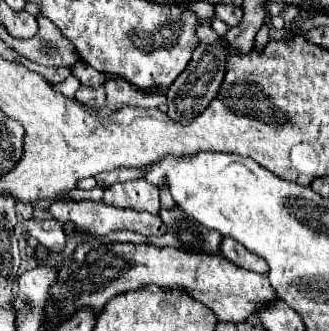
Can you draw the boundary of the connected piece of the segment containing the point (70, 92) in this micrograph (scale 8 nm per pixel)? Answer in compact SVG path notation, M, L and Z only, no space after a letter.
M70 75L64 83L58 83L58 85L54 85L54 89L58 89L58 91L62 91L64 95L68 95L68 97L74 97L74 93L78 91L78 87L80 87L80 81L74 77L74 75Z

